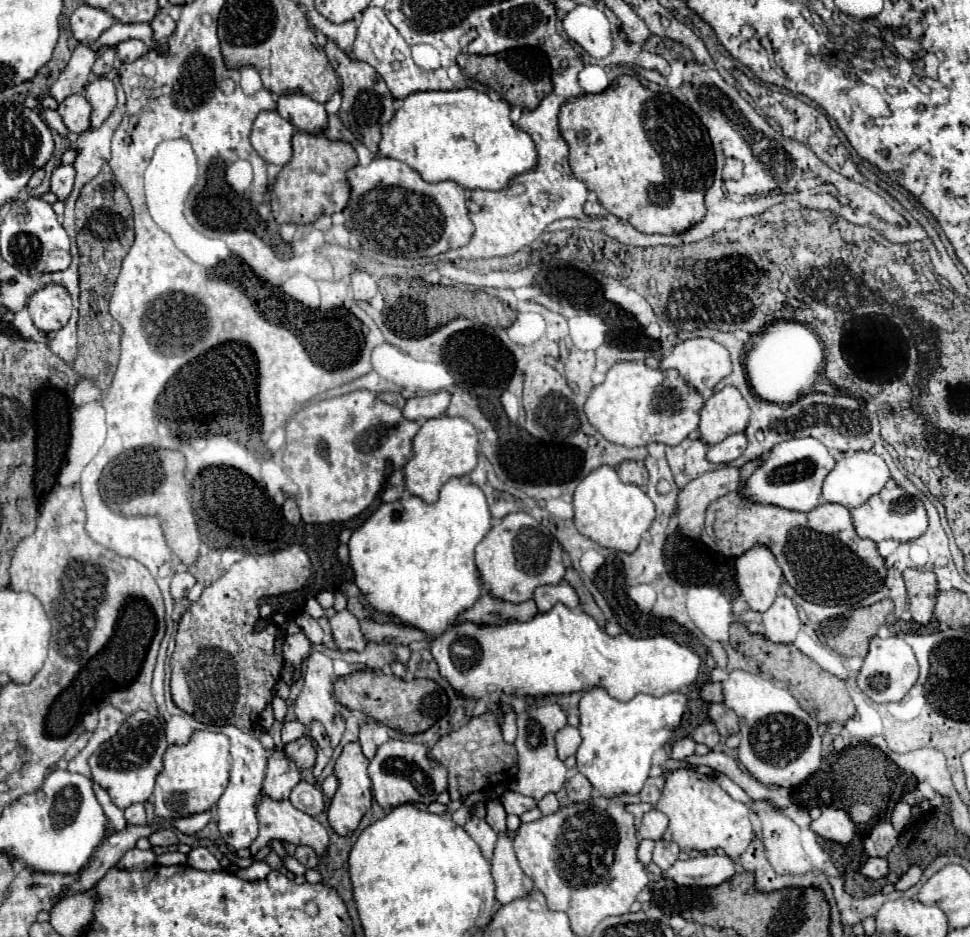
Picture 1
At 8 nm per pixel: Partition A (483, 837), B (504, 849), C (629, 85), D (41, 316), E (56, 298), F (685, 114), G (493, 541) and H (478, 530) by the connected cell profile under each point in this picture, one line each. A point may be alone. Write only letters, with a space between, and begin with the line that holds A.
A
B
C F
D E
G
H

